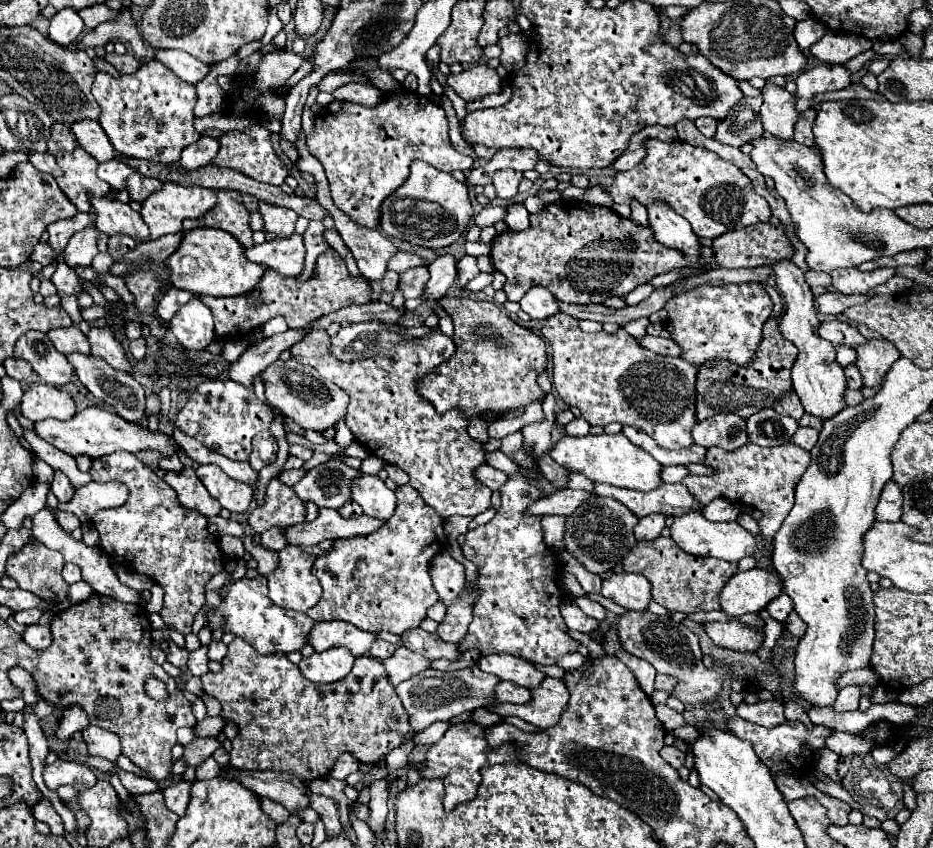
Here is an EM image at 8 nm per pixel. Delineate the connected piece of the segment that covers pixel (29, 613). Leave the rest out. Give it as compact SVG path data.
M25 609L25 611L19 611L19 613L13 613L13 619L19 625L31 625L31 623L39 623L41 615L43 615L41 609Z

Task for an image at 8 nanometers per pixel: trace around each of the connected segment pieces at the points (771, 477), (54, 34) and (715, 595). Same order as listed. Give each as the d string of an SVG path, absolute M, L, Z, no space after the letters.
M747 443L745 447L739 447L735 451L725 451L719 447L711 447L707 451L705 465L715 469L715 477L697 477L687 475L685 483L691 483L691 493L701 501L709 503L717 497L727 497L737 503L751 505L759 509L765 517L759 521L761 533L767 539L765 551L769 555L771 551L771 539L779 531L783 519L793 509L793 493L795 485L805 473L805 467L809 467L809 451L797 447L795 443L785 443L779 447L757 447L753 443Z
M63 7L51 19L49 39L55 41L57 45L69 45L71 41L79 39L79 35L83 33L83 27L85 27L85 23L81 23L79 13L73 11L71 7Z
M657 537L651 541L637 541L625 555L623 569L627 573L641 573L651 583L653 599L669 611L693 613L721 609L721 587L737 573L737 563L721 563L721 559L701 559L677 547L671 537Z

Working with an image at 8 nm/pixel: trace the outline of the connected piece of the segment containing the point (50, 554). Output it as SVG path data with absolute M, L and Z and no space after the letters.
M31 541L7 559L7 575L15 579L21 589L59 603L65 601L69 589L61 577L63 565L61 553L39 541Z

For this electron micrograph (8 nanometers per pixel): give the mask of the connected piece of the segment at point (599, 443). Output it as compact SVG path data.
M623 433L615 435L583 435L583 437L563 437L559 439L551 453L549 453L561 467L569 471L579 471L591 481L623 487L623 489L637 489L637 491L653 491L661 481L661 463L651 457L643 447L631 443Z

